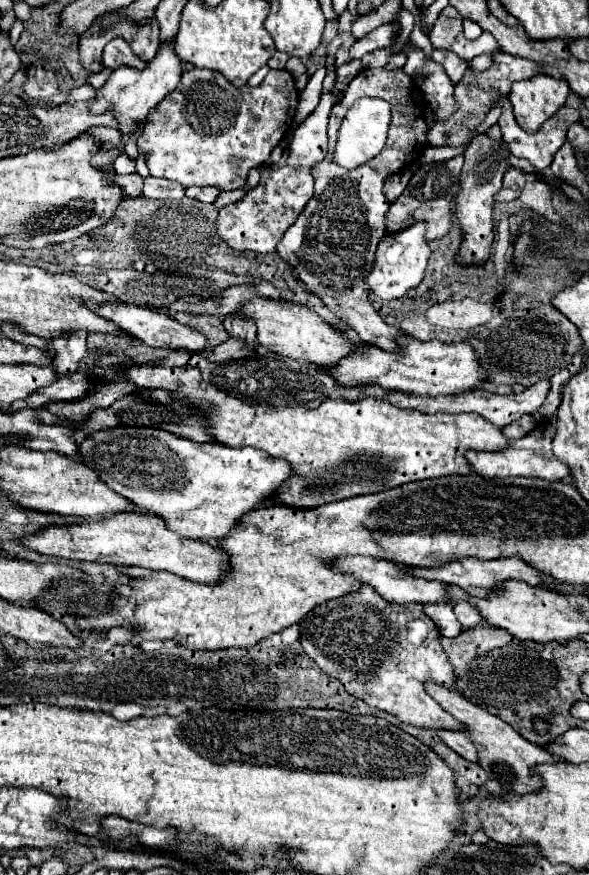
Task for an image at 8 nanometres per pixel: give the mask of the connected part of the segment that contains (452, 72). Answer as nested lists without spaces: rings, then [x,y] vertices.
[[[434,49],[432,59],[436,59],[438,63],[442,64],[444,71],[448,71],[448,77],[450,77],[452,85],[456,85],[462,79],[462,75],[464,75],[464,71],[468,67],[468,63],[455,53],[452,53],[452,51],[438,51],[438,49]]]

